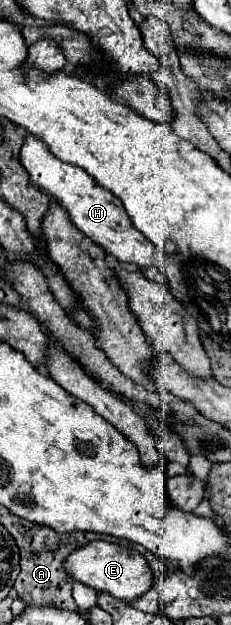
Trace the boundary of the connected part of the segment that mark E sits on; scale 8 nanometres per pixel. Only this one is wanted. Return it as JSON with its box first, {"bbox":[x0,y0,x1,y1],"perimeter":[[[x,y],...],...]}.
{"bbox":[65,541,153,603],"perimeter":[[[93,541],[73,551],[65,561],[65,569],[69,569],[69,575],[75,581],[81,581],[95,591],[107,591],[115,599],[121,599],[127,603],[139,599],[153,585],[153,571],[141,553],[135,555],[129,547],[107,543],[107,541]]]}

